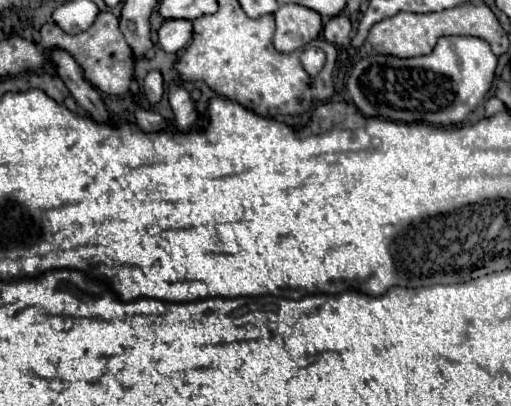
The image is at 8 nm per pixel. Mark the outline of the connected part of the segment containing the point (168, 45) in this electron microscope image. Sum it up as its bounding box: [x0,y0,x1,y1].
[159,19,193,53]

